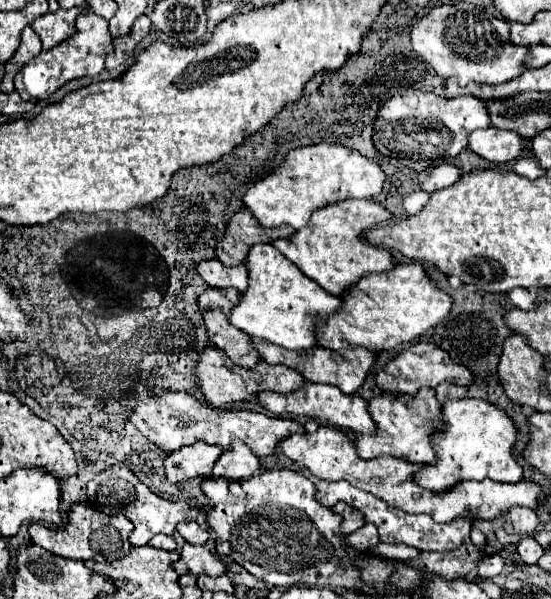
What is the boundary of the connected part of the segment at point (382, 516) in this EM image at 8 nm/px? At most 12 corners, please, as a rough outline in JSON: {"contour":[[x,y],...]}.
{"contour":[[318,481],[318,501],[346,501],[378,527],[382,543],[450,551],[470,535],[472,519],[437,523],[392,509],[382,499]]}

